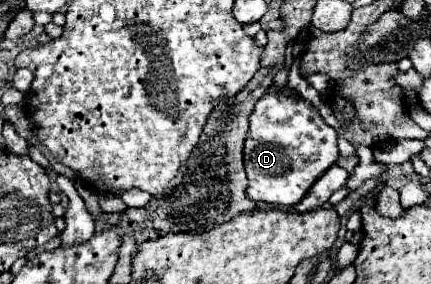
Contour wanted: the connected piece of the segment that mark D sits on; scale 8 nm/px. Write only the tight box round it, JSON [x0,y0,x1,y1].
[244,93,338,205]

